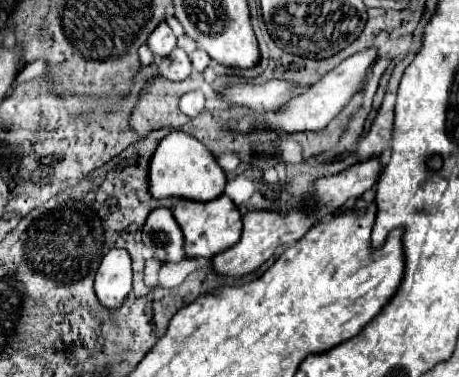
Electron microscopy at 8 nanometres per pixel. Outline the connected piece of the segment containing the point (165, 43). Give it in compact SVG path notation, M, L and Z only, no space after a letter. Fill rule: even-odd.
M161 22L161 24L157 24L157 28L153 30L153 34L149 36L147 44L149 44L151 52L155 54L155 58L159 60L159 58L169 56L169 52L171 52L171 50L175 48L175 44L177 44L177 36L173 34L173 30L171 30L165 22Z

